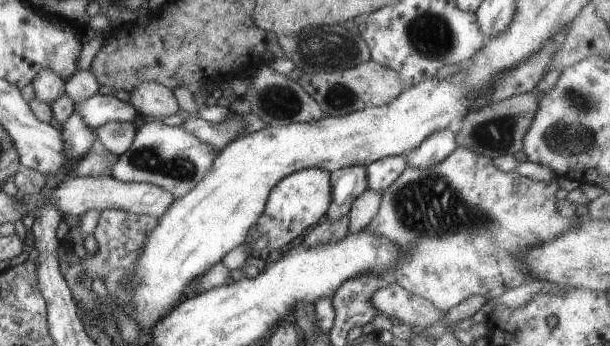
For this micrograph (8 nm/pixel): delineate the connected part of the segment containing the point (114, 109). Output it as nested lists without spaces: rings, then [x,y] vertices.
[[[94,94],[85,102],[74,105],[84,123],[93,130],[101,123],[109,121],[130,122],[136,119],[137,109],[128,101],[116,99],[112,95]]]

